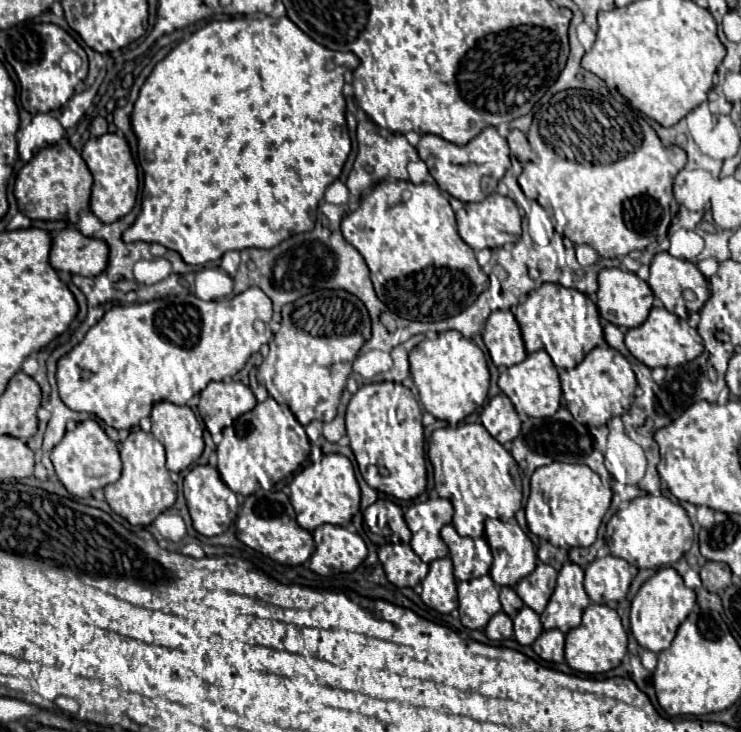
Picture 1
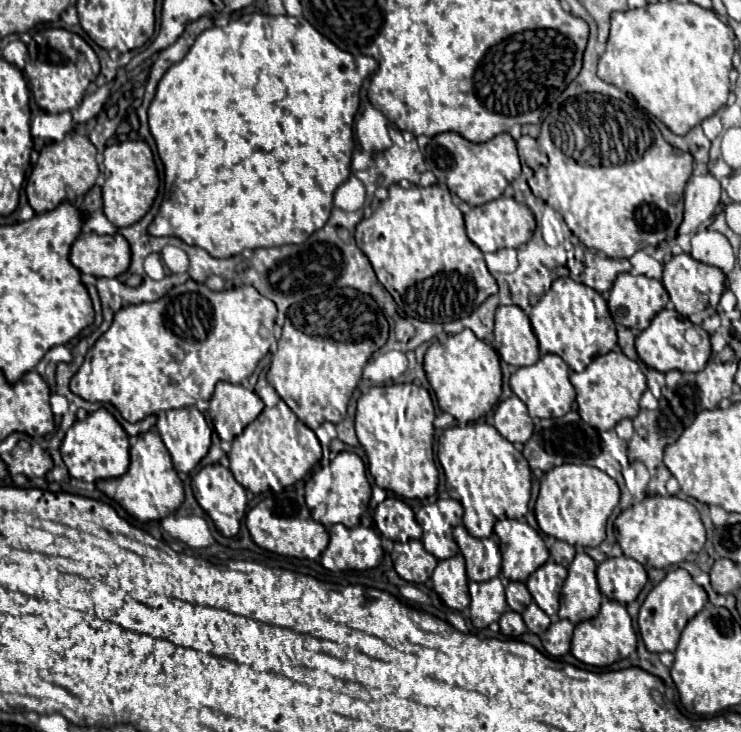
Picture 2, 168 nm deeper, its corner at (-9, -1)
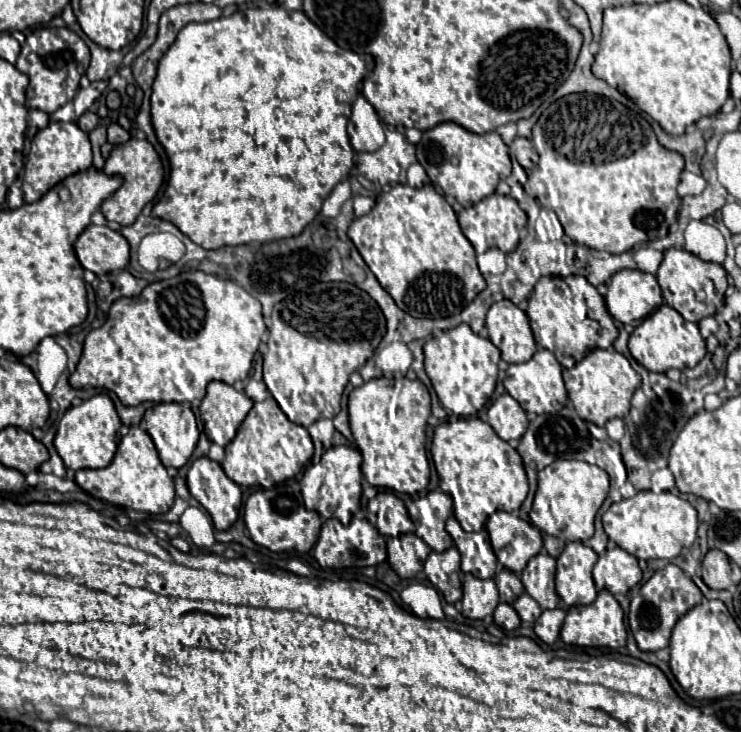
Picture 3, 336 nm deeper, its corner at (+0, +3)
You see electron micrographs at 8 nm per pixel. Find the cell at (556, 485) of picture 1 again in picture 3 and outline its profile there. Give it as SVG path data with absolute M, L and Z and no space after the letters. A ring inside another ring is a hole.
M555 460L539 472L539 488L535 492L529 518L541 532L563 538L567 542L585 542L593 536L593 520L609 494L609 476L599 466L579 460Z

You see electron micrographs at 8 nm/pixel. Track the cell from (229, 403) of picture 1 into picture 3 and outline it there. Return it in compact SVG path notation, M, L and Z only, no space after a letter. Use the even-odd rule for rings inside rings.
M211 382L199 408L203 418L203 432L219 446L229 444L251 406L253 402L245 396L245 392L237 392L233 386L223 382Z

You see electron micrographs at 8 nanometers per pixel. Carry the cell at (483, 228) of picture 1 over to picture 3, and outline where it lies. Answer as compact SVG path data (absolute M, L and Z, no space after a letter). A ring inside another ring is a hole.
M491 194L485 200L469 206L469 208L463 208L459 212L459 226L465 234L465 238L473 244L477 254L481 254L493 246L497 246L503 252L515 252L517 244L519 244L519 232L527 226L527 214L519 208L515 198Z

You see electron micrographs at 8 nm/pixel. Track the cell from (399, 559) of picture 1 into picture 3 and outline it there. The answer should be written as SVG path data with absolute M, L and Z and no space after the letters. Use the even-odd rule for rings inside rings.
M401 534L387 540L387 558L401 578L415 578L423 570L423 562L431 548L415 534Z

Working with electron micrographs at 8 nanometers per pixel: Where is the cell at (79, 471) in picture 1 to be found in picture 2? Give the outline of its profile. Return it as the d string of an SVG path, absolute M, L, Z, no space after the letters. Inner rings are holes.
M100 408L92 414L88 414L86 420L74 422L74 426L66 432L60 454L62 460L70 472L72 478L84 480L84 482L98 482L106 478L120 478L128 470L128 434L122 430L122 426L116 422L116 418Z

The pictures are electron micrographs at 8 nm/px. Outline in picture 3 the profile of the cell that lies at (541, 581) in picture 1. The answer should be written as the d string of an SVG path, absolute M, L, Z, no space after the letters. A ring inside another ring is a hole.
M539 552L529 560L521 572L521 582L525 586L525 592L543 610L557 608L561 604L561 598L555 592L555 558L547 552Z

